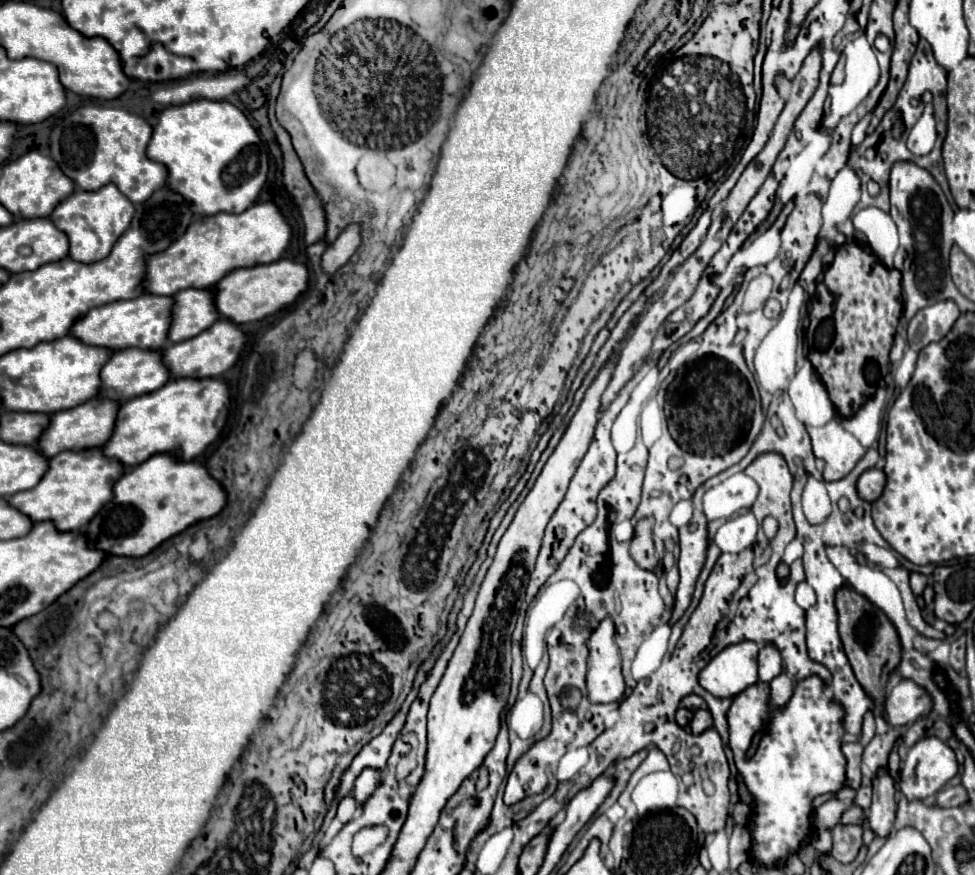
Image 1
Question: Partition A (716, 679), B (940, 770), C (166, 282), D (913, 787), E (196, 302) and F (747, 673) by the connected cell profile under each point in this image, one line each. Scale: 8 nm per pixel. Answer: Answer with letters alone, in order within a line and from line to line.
A F
B D
C
E

